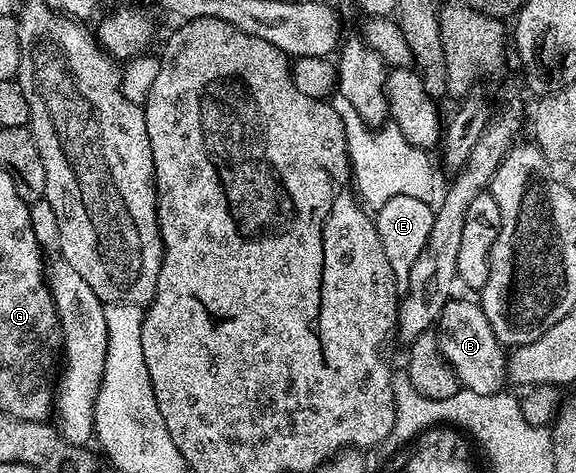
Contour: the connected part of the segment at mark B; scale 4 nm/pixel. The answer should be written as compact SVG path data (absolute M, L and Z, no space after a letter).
M451 298L439 314L437 334L439 352L457 373L460 388L486 395L498 395L504 390L507 377L505 348L493 333L489 317L485 317L482 306L476 300L474 303L471 299Z

